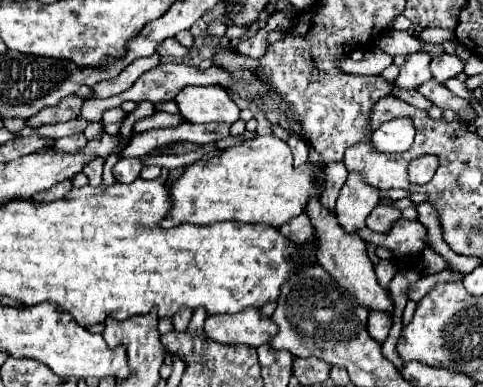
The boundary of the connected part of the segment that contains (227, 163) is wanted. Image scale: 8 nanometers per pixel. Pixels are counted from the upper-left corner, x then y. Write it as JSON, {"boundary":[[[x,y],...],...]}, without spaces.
{"boundary":[[[264,135],[188,165],[180,179],[168,187],[172,207],[160,225],[170,229],[182,223],[212,225],[220,221],[240,221],[280,227],[300,215],[306,201],[312,195],[320,195],[322,189],[324,173],[320,173],[320,181],[316,181],[312,179],[312,167],[308,163],[292,167],[290,147],[276,135]]]}

